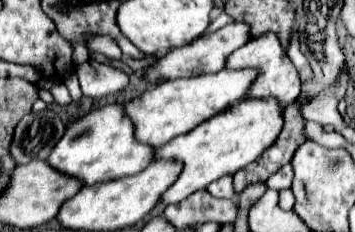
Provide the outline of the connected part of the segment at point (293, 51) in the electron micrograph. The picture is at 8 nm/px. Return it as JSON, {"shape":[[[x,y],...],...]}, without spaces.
{"shape":[[[295,26],[292,31],[291,42],[286,50],[288,57],[291,59],[296,69],[299,72],[301,82],[305,82],[312,75],[312,69],[307,61],[305,55],[303,55],[300,42],[299,42],[299,31]]]}

